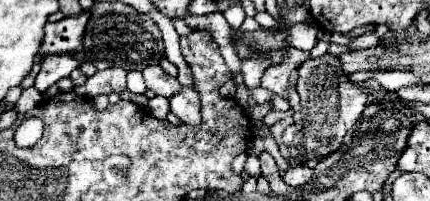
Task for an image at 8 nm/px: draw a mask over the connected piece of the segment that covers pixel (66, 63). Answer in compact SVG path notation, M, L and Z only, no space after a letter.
M70 53L48 55L48 57L42 59L42 71L38 73L34 87L40 93L44 93L50 85L54 85L62 77L68 77L78 67L80 67L80 61L74 55L70 55Z

